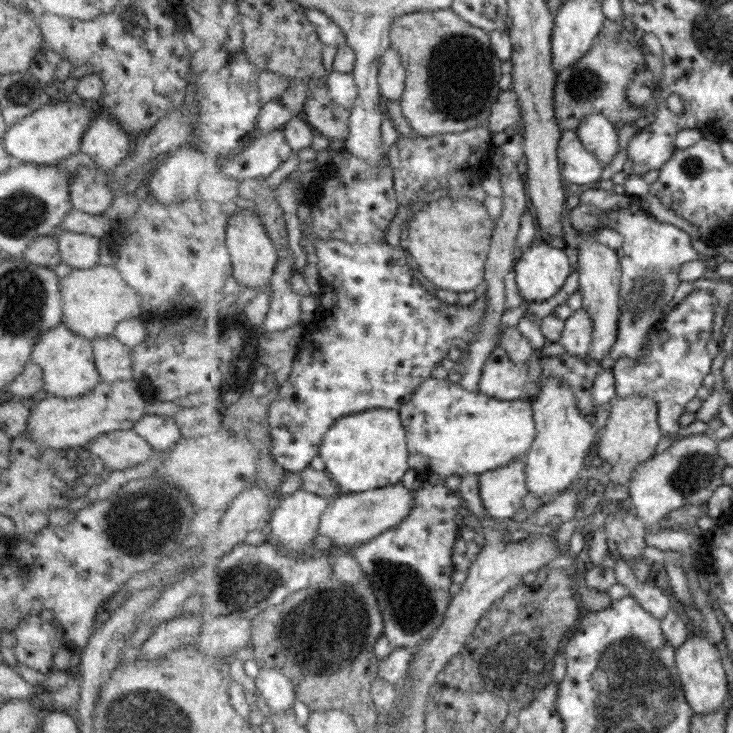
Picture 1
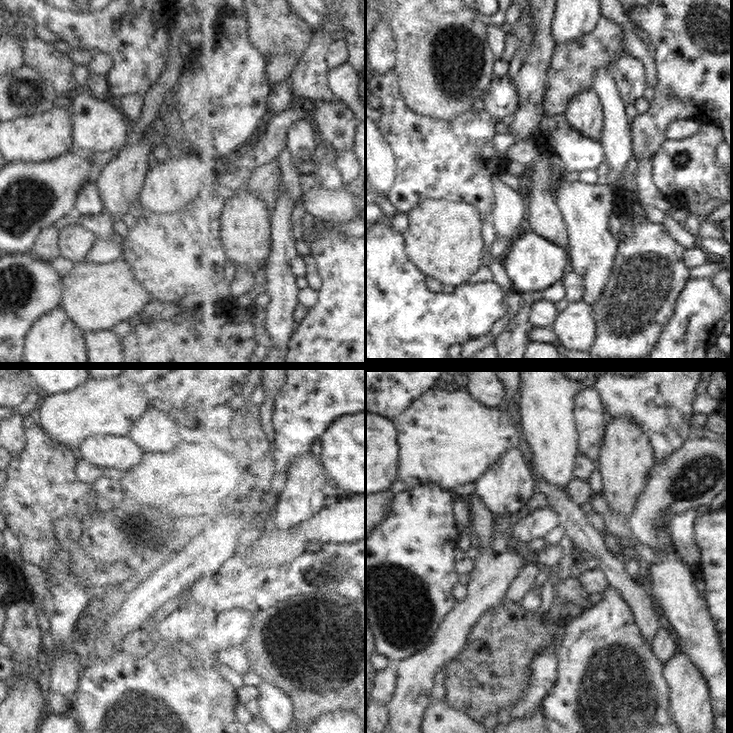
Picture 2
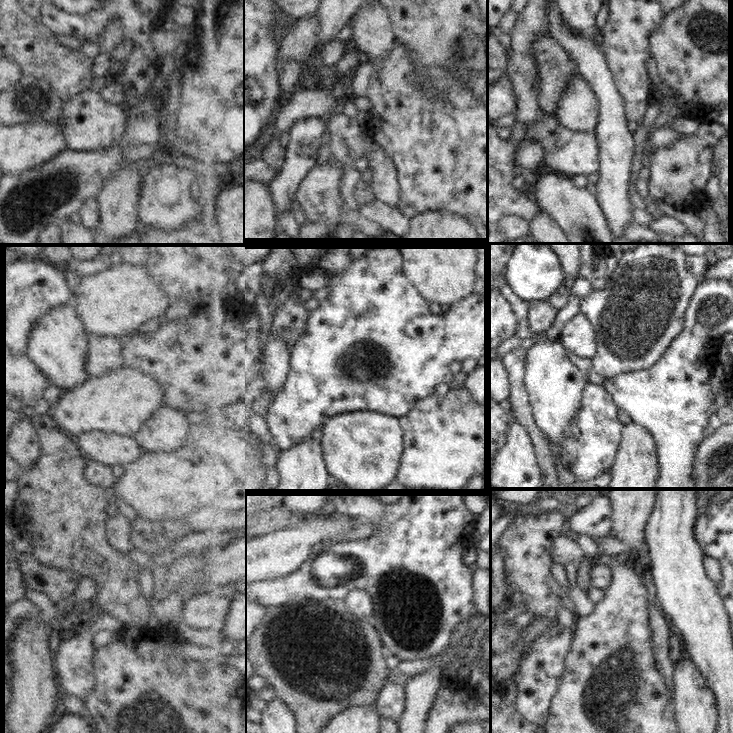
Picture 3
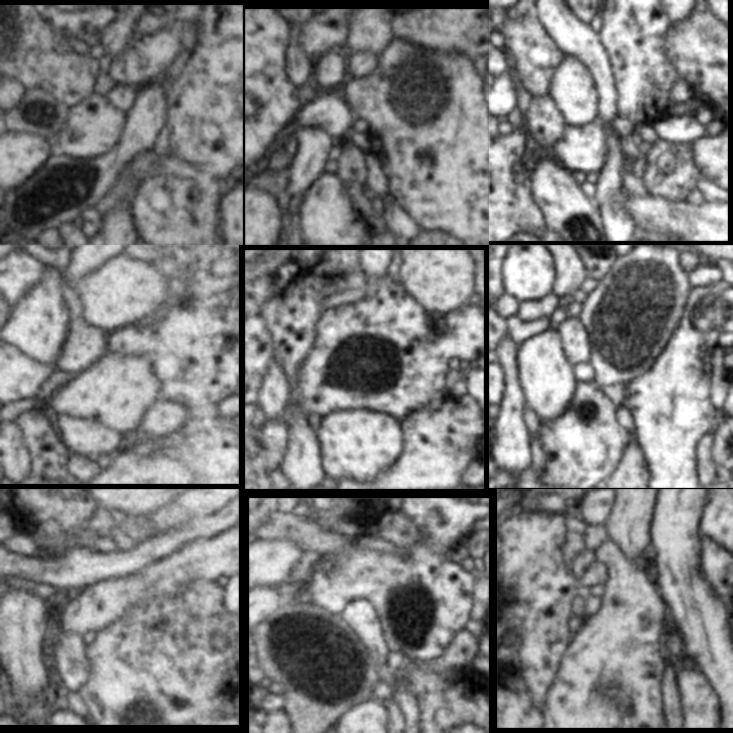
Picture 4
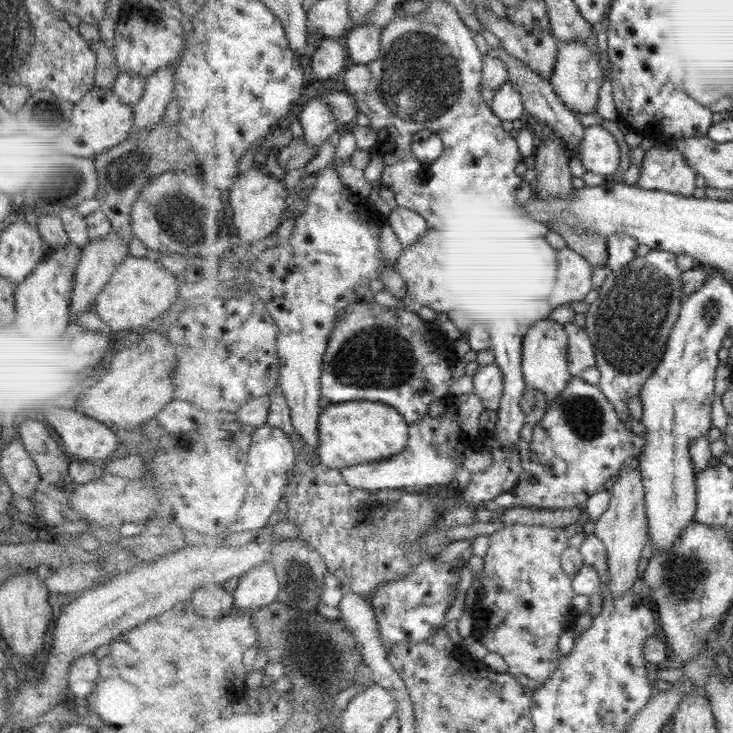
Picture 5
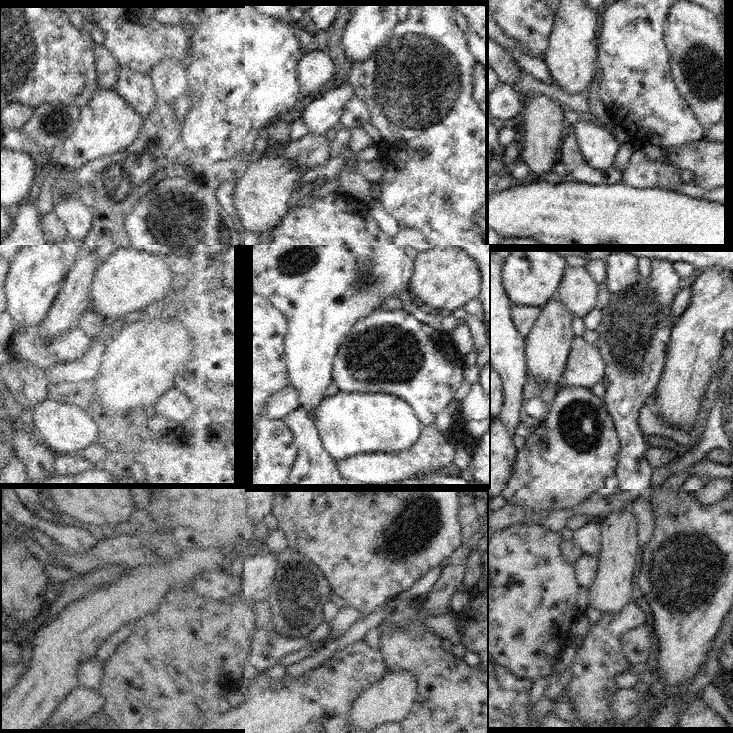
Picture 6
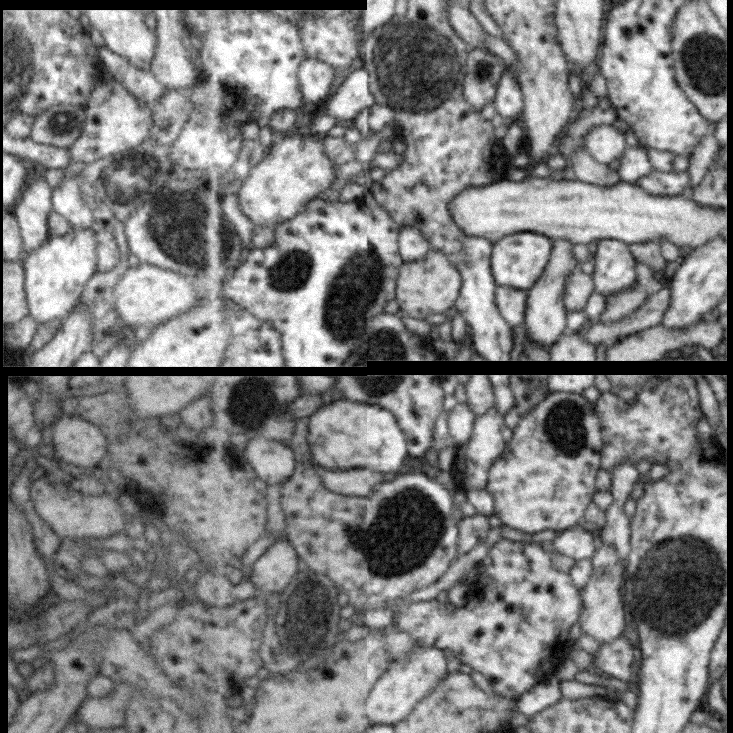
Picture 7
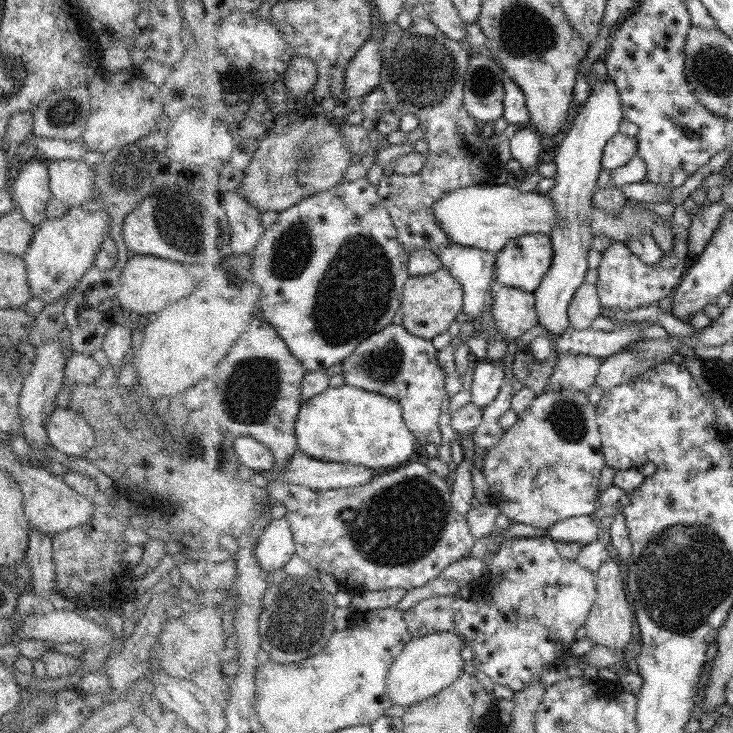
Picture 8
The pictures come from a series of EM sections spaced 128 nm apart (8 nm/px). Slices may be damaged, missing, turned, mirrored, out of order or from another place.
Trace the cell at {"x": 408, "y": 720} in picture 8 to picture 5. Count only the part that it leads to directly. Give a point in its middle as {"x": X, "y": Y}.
{"x": 453, "y": 695}

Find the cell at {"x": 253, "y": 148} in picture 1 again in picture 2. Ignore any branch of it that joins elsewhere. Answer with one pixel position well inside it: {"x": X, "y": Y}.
{"x": 275, "y": 141}

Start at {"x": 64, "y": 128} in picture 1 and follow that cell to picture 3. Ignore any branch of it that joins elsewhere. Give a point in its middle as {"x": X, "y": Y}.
{"x": 14, "y": 148}

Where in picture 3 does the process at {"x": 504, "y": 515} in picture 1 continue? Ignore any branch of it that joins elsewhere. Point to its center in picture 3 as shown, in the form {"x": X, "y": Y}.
{"x": 516, "y": 473}

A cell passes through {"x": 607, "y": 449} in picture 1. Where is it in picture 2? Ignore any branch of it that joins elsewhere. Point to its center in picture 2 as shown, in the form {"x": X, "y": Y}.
{"x": 628, "y": 459}

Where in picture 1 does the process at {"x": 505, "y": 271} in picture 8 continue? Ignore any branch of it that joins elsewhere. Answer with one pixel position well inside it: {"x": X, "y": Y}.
{"x": 542, "y": 269}

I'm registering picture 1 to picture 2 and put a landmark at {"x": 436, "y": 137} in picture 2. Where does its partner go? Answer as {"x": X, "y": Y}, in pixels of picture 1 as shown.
{"x": 440, "y": 146}

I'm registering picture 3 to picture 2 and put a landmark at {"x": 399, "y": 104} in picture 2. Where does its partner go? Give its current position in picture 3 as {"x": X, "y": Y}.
{"x": 400, "y": 106}

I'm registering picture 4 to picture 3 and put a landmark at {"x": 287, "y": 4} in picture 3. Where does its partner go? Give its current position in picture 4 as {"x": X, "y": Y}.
{"x": 290, "y": 20}

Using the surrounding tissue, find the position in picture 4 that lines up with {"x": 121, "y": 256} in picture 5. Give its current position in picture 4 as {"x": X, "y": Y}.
{"x": 115, "y": 251}

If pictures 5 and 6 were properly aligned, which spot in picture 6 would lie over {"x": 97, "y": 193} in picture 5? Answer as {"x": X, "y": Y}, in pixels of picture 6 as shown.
{"x": 98, "y": 200}

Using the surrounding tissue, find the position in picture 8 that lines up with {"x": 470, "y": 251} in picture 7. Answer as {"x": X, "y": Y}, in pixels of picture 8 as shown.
{"x": 477, "y": 257}

